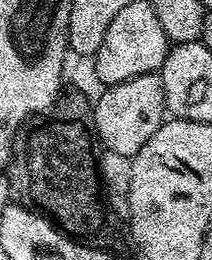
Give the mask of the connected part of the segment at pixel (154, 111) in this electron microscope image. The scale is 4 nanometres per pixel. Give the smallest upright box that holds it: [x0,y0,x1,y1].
[92,73,166,158]

